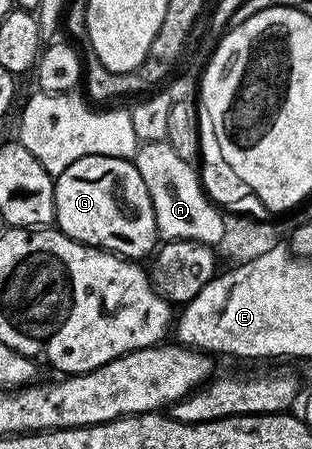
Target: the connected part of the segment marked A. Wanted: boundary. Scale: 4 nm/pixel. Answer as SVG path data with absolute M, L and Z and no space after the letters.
M166 141L140 143L131 161L139 168L139 176L143 176L147 192L151 192L157 233L162 239L191 240L212 247L221 243L226 215L206 194L205 187L201 185L201 175L195 169L194 163L182 160L175 153L175 148L171 148L171 144Z

